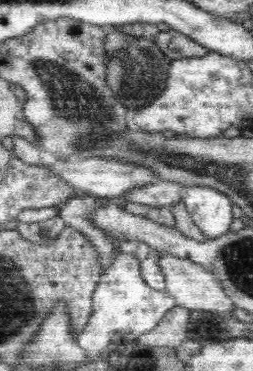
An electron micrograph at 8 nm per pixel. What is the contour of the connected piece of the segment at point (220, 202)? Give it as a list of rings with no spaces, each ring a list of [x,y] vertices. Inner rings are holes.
[[[189,186],[183,199],[184,207],[194,223],[209,239],[229,232],[233,202],[223,192],[211,186]]]

